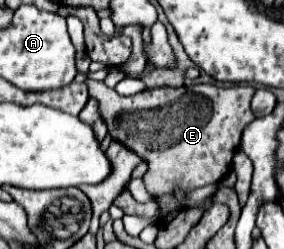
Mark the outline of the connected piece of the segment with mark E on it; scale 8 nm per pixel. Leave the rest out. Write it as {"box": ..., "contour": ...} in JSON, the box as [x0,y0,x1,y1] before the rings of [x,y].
{"box":[86,80,254,196],"contour":[[[86,80],[90,96],[98,100],[100,116],[108,126],[108,134],[116,142],[124,142],[136,150],[148,164],[144,184],[152,196],[162,196],[174,188],[194,190],[218,182],[232,168],[234,150],[240,144],[242,130],[254,120],[250,110],[254,86],[218,88],[212,84],[196,84],[186,88],[154,88],[136,96],[120,96],[104,82]]]}

